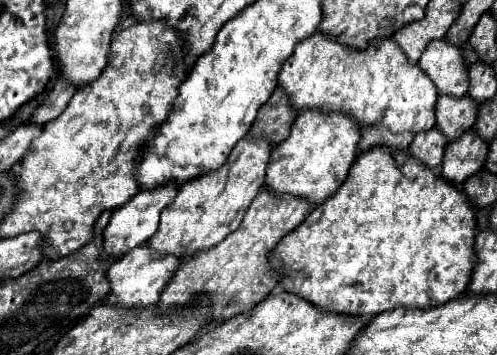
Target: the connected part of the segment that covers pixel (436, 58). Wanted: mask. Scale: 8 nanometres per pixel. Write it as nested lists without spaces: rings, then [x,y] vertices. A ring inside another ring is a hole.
[[[447,38],[433,40],[425,48],[419,66],[435,82],[439,94],[449,94],[457,98],[467,94],[469,74],[467,74],[463,50],[451,44]]]

